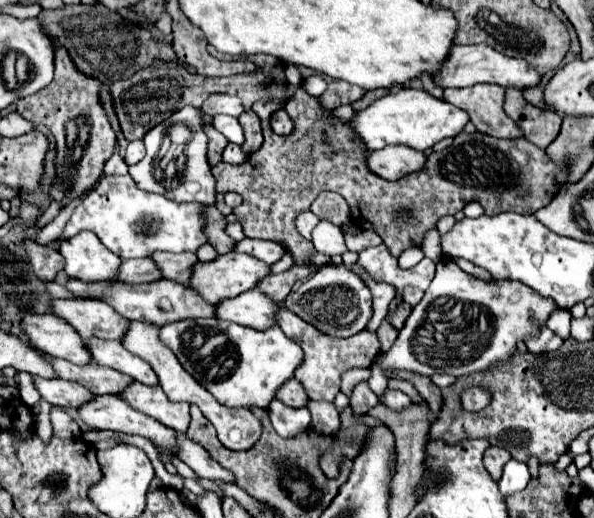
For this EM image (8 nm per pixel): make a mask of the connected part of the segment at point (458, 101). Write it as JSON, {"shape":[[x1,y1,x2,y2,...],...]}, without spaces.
{"shape":[[473,85,465,89,445,89,445,99,459,109,469,113,469,119,477,131,499,137,499,139,519,139,523,131,505,113,505,89,497,85]]}

